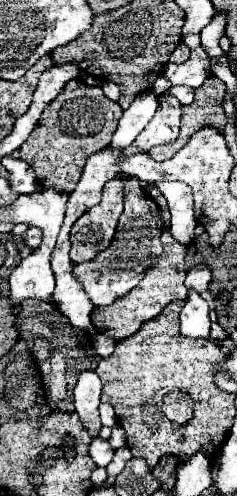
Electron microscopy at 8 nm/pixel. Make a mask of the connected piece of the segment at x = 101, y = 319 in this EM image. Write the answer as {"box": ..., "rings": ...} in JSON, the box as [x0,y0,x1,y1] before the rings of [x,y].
{"box":[91,228,187,342],"rings":[[[169,228],[163,230],[161,244],[163,244],[163,254],[161,254],[159,262],[143,276],[143,280],[131,292],[127,292],[127,296],[121,296],[121,300],[115,300],[113,304],[95,308],[91,312],[91,322],[97,328],[97,332],[121,342],[121,340],[133,336],[143,326],[143,322],[153,320],[171,300],[177,300],[177,298],[185,300],[187,286],[183,282],[185,282],[185,252],[187,252],[187,246],[181,246],[171,236]]]}

